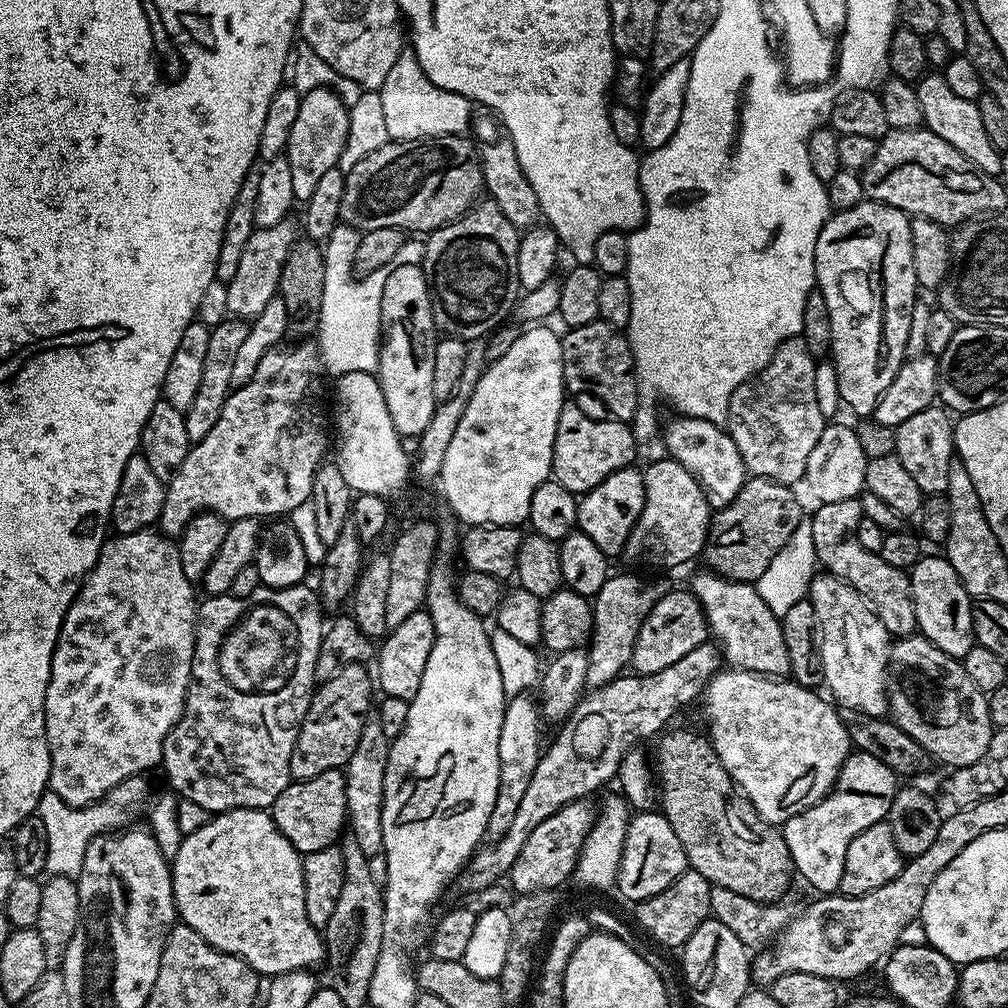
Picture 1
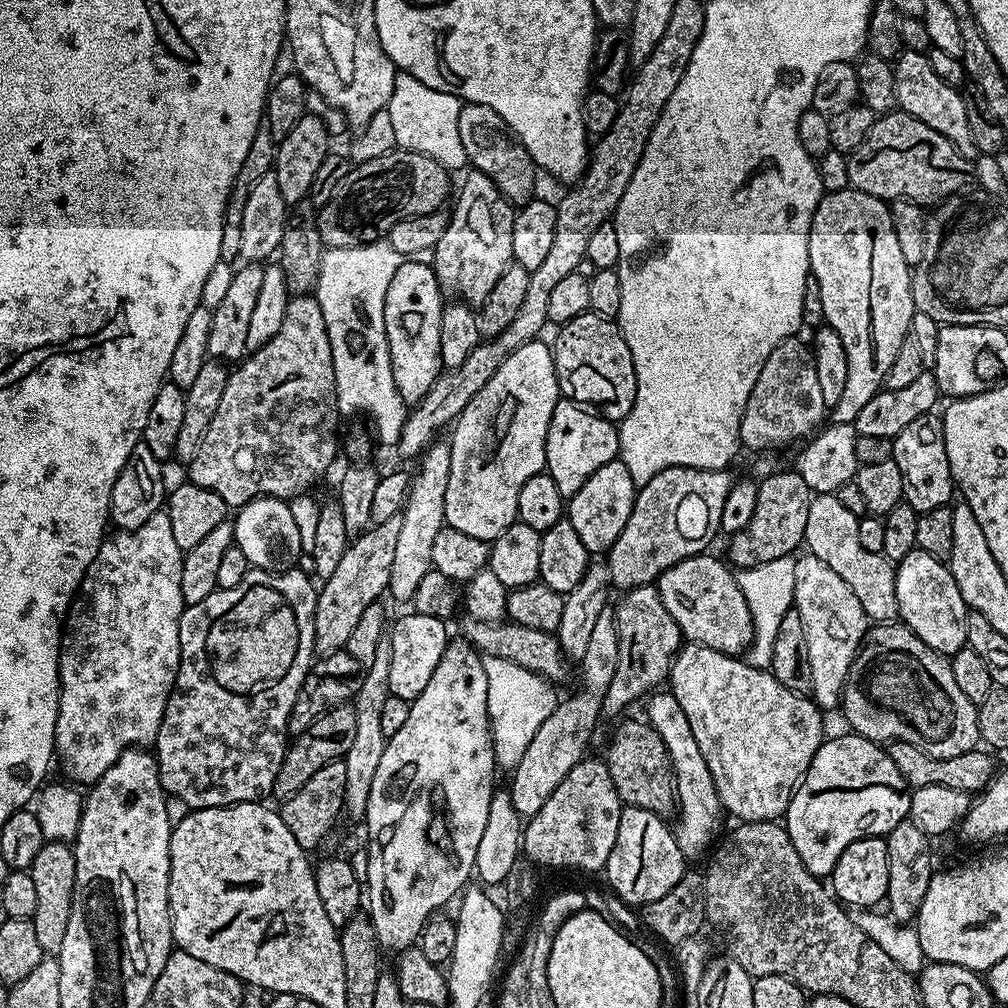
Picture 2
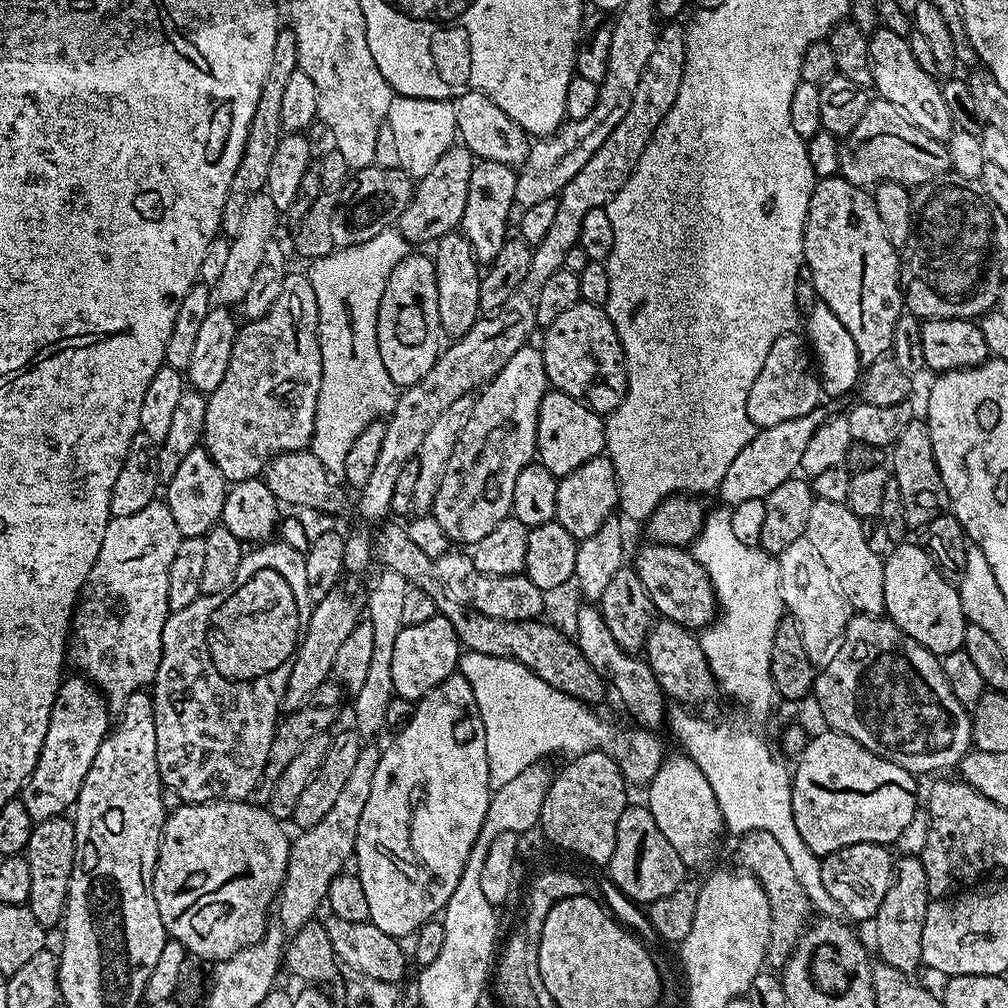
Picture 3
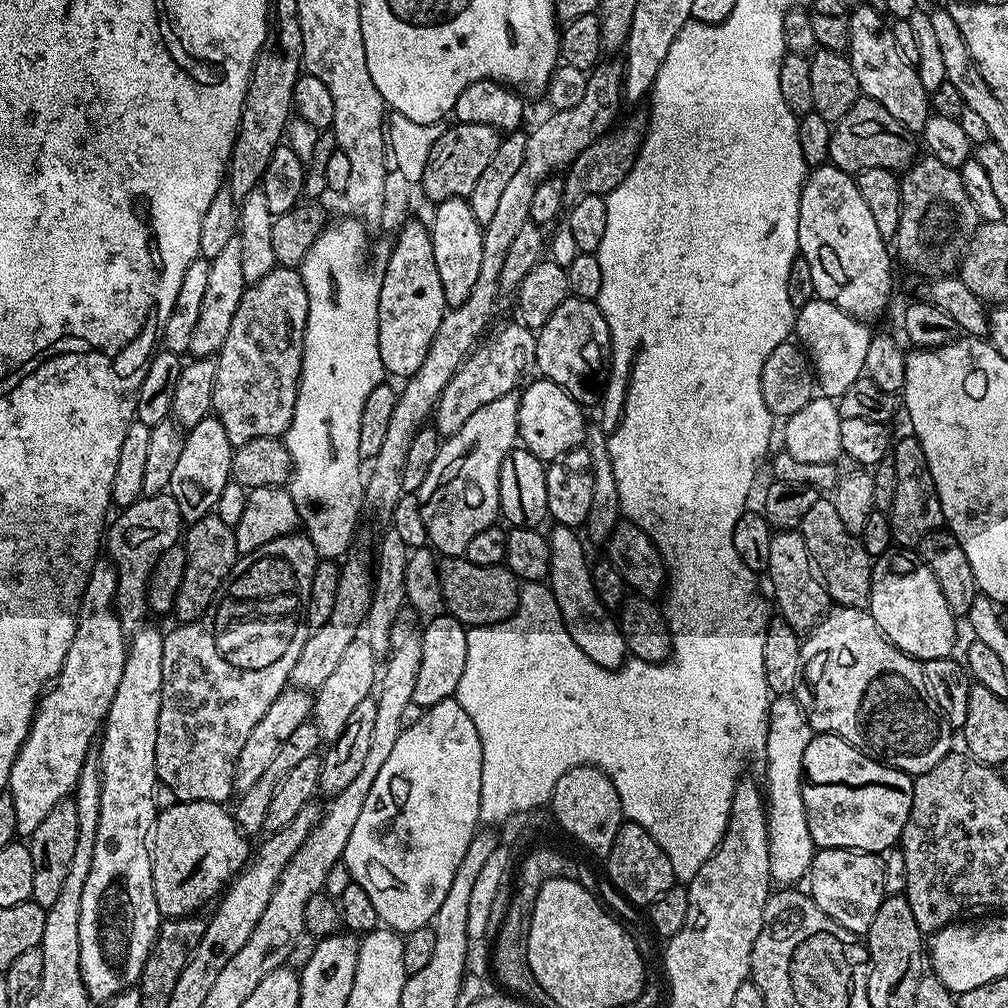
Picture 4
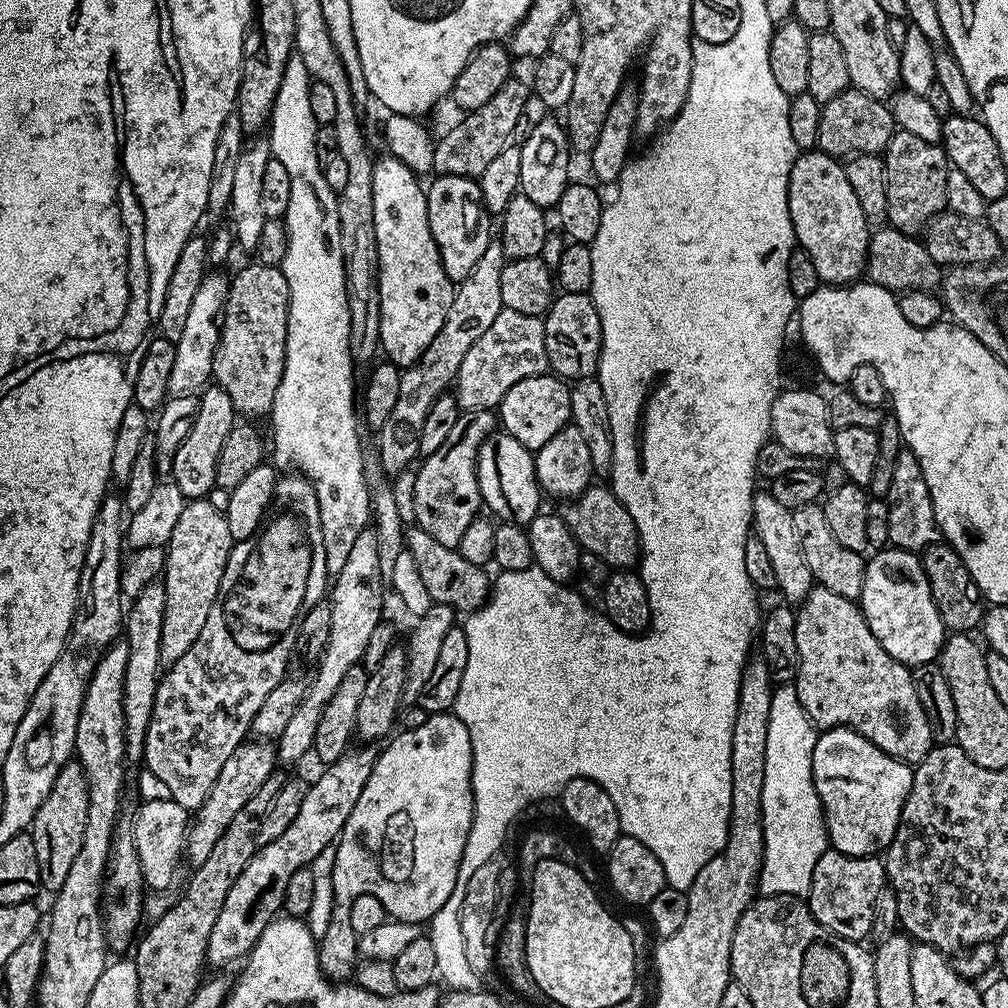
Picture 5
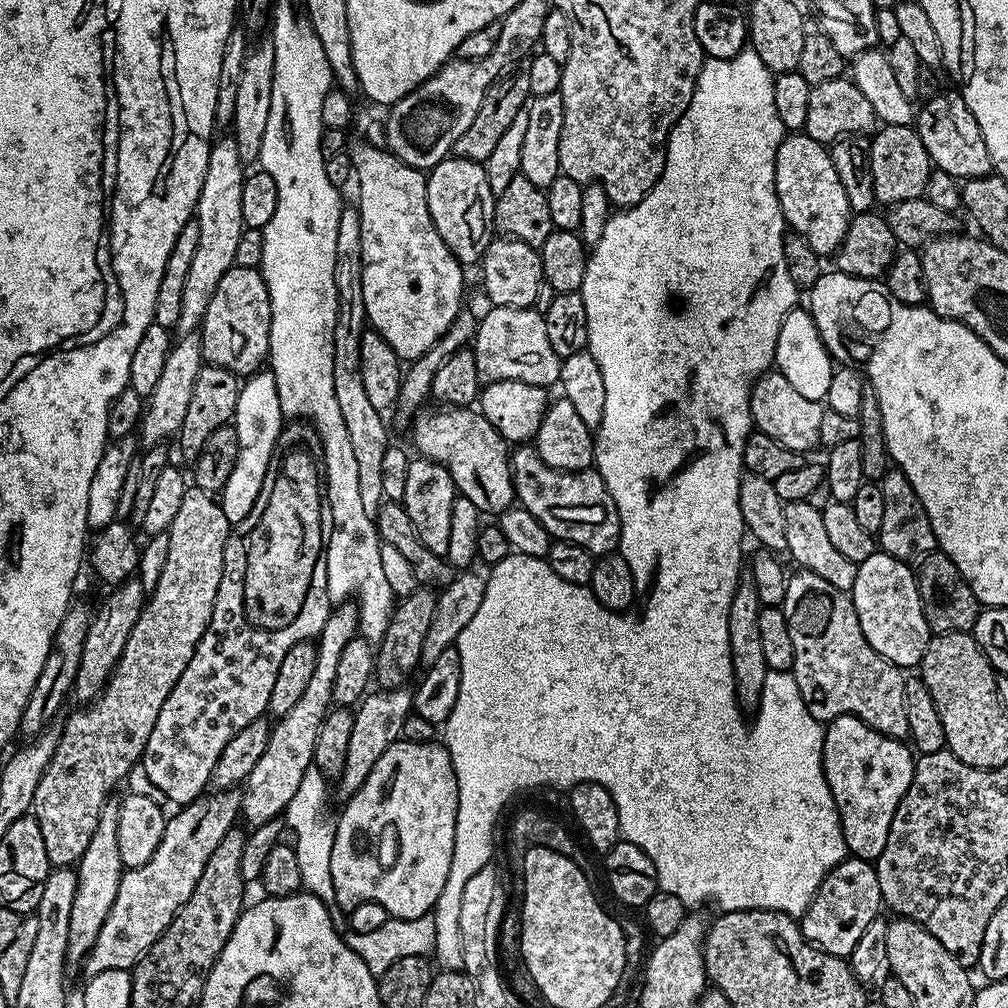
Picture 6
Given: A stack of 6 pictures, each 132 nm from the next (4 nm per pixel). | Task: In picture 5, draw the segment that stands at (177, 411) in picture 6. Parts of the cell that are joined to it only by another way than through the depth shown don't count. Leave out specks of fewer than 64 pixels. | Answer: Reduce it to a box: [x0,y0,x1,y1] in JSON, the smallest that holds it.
[169,270,229,397]

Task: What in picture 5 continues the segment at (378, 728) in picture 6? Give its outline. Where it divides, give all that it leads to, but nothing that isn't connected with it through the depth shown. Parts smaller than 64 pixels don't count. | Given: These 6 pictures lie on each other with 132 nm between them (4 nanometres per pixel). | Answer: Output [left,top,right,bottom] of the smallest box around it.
[206,747,378,968]

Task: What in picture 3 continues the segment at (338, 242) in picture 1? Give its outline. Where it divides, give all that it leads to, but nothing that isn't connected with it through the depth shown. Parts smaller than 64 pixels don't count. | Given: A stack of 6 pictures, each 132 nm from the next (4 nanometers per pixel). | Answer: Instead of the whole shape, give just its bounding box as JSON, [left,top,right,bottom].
[310,227,408,474]

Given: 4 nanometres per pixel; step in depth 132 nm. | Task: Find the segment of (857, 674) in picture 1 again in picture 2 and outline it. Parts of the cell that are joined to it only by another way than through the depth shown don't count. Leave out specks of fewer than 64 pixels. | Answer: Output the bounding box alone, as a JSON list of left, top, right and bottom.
[794,554,870,710]

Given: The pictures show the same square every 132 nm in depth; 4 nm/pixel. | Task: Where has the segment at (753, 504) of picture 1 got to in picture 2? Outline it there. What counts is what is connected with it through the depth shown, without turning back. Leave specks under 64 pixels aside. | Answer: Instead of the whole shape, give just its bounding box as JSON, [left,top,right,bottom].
[727,470,813,569]

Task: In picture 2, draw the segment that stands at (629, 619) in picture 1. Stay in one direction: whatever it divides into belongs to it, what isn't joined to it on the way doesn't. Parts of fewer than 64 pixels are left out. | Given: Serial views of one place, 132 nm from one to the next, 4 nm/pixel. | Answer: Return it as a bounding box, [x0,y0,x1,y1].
[510,610,618,818]

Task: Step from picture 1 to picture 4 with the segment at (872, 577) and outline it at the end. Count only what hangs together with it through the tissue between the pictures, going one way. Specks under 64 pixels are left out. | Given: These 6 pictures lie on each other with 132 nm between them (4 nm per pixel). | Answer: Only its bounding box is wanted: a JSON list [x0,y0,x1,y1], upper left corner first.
[798,498,874,608]

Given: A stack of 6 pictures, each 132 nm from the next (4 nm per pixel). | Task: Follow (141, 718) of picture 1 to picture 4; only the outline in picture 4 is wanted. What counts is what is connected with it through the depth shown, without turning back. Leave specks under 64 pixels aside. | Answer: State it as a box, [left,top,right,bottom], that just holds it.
[106,494,182,630]

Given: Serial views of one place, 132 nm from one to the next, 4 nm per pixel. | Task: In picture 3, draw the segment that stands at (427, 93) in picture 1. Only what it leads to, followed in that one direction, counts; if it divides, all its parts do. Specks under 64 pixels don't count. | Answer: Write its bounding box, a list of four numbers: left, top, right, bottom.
[386,95,458,178]

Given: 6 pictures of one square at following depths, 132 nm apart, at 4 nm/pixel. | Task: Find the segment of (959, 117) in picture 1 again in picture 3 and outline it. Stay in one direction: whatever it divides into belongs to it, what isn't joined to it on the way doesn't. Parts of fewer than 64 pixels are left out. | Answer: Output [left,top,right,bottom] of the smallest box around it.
[867,26,954,142]

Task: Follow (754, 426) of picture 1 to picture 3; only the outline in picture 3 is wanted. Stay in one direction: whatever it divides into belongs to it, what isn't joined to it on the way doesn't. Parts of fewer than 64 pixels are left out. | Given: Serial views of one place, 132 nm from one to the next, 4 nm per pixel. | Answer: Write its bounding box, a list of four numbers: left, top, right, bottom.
[746,331,822,429]

